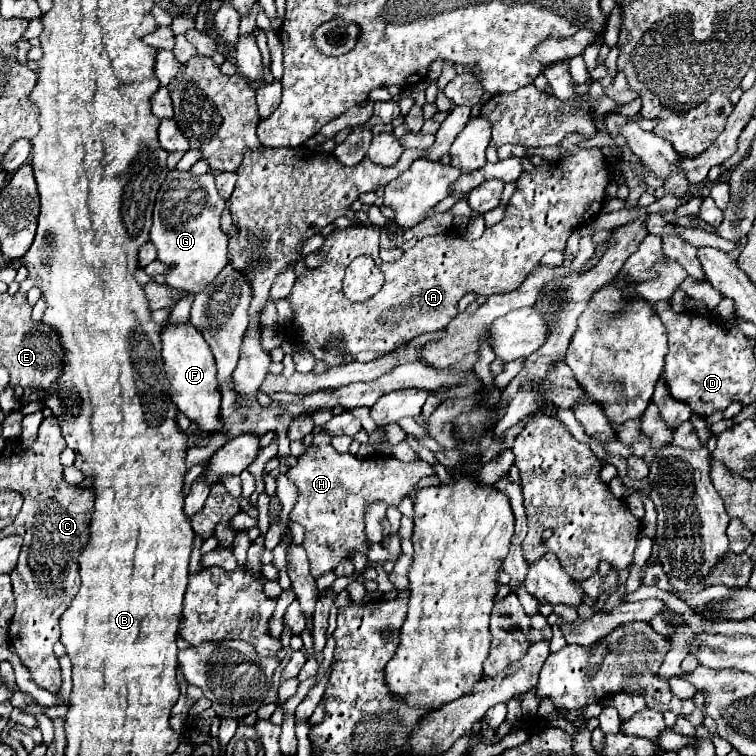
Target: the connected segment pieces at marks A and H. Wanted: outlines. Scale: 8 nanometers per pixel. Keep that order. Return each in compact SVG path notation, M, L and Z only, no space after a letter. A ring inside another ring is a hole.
M576 134L566 136L560 148L570 154L568 158L556 164L544 162L540 172L524 172L516 182L516 192L508 202L504 220L486 228L474 242L426 236L404 252L400 260L382 262L378 258L380 226L336 230L318 250L326 254L324 264L296 278L288 296L294 308L294 320L288 324L286 332L302 338L312 348L322 348L328 340L340 338L358 362L368 362L394 352L420 334L444 328L456 316L456 302L468 292L480 296L512 292L538 266L548 250L564 252L572 230L598 216L602 210L604 190L612 178L600 148L582 150L578 148L582 140L584 138ZM358 256L372 256L384 272L386 282L370 300L352 304L342 292L342 278L350 260Z
M326 432L316 434L312 444L314 448L310 448L294 468L288 468L286 476L298 488L298 500L290 512L290 520L304 528L302 548L308 554L312 576L320 578L322 574L332 572L340 560L350 558L352 550L366 552L368 542L364 534L364 514L368 504L382 500L390 506L398 506L422 478L436 476L436 472L432 464L420 458L402 462L398 458L378 454L360 460L350 452L336 452Z

